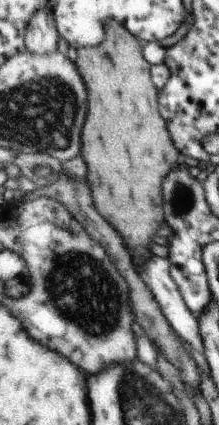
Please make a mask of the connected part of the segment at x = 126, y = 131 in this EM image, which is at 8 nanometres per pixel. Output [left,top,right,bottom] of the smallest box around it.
[75,22,182,262]

